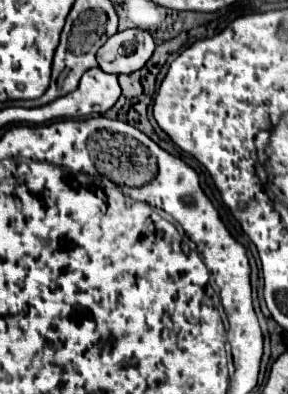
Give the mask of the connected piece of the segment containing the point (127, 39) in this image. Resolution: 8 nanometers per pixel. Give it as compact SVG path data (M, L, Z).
M126 29L112 35L96 53L98 67L106 73L134 73L154 53L154 39L144 29Z

